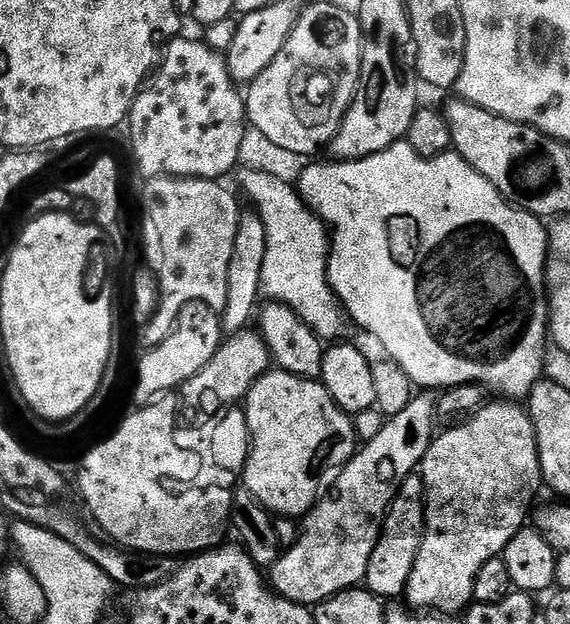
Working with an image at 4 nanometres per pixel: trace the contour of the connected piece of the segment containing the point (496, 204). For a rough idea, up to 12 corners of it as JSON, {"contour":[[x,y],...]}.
{"contour":[[455,153],[310,164],[328,284],[417,388],[527,400],[545,224]]}

